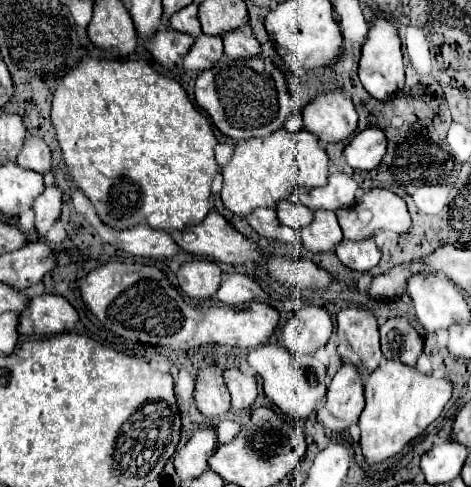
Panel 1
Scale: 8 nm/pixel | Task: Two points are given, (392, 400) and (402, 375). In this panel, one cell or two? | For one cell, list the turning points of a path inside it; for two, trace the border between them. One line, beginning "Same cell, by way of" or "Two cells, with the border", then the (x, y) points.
Same cell, by way of (397, 389)

